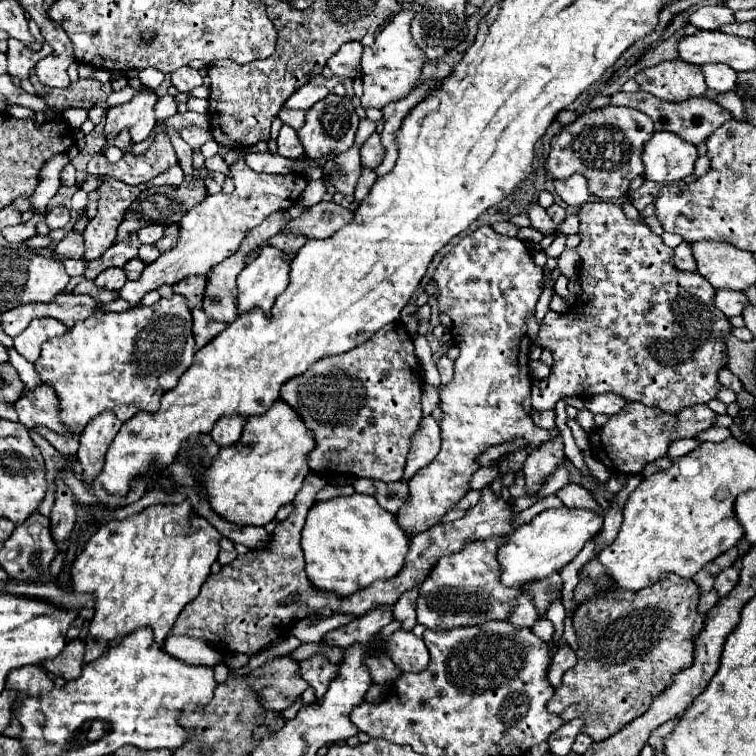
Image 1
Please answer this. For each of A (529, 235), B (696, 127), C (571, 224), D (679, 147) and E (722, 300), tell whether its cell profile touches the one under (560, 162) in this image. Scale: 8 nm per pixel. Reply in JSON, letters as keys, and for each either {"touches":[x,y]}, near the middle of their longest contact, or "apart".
{"A":"apart","B":{"touches":[638,111]},"C":"apart","D":{"touches":[641,152]},"E":"apart"}

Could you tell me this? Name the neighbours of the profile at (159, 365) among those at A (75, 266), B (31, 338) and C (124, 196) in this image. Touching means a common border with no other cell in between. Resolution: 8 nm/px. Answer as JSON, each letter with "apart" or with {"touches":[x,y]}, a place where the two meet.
{"A":"apart","B":{"touches":[48,340]},"C":"apart"}

